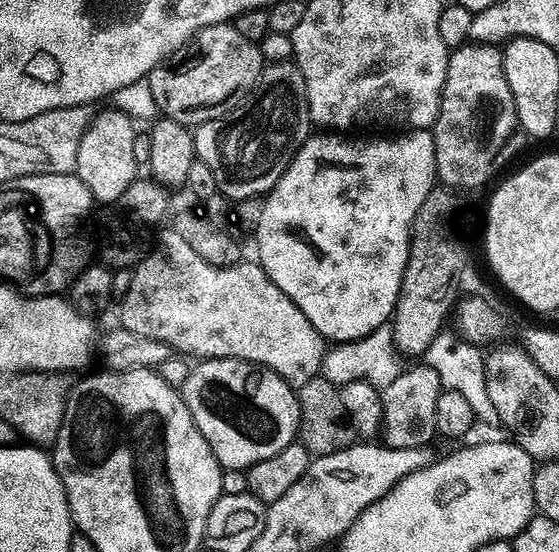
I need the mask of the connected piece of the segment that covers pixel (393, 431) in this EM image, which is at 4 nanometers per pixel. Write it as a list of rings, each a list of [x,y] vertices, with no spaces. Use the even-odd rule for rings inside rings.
[[[433,364],[414,365],[411,369],[403,368],[398,377],[392,379],[392,383],[388,383],[386,389],[381,390],[385,444],[391,445],[393,449],[420,449],[429,446],[431,444],[429,441],[436,437],[438,433],[436,427],[436,399],[440,399],[442,390],[442,380]]]

